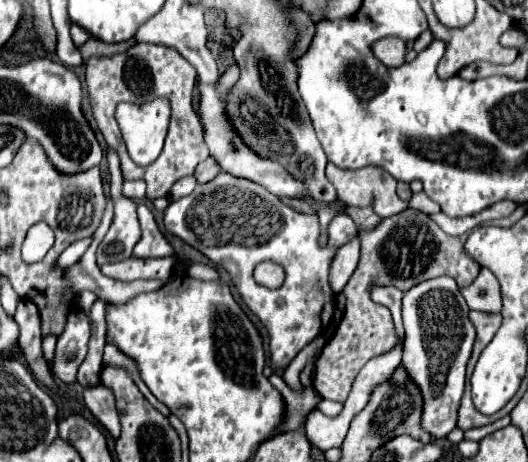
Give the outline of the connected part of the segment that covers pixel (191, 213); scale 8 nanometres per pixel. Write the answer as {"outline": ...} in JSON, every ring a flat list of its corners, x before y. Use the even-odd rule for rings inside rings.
{"outline":[[220,173,206,185,198,185,188,197,172,201,164,213,164,227,204,253,214,265,230,271,244,303,268,329,270,359,276,367,286,367,306,343,324,333,332,323,336,299,328,285,328,263,336,247,348,243,358,233,354,221,340,213,330,223,328,245,320,249,320,227,314,213,298,213,262,185,232,177,230,173],[272,259,280,259,286,273,284,285,278,289,266,289,252,277,258,263]]}

